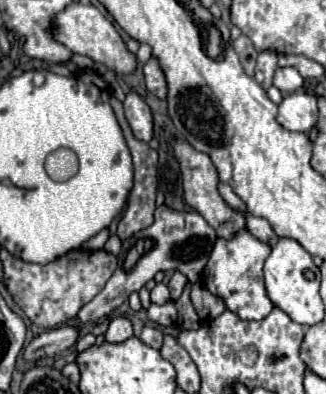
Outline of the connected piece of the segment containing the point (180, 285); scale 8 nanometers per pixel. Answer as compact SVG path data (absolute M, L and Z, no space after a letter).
M174 272L174 274L172 274L172 278L170 278L170 282L168 282L168 288L170 288L170 294L172 294L174 300L180 298L186 282L188 282L188 278L186 278L184 274L180 274L180 272Z

